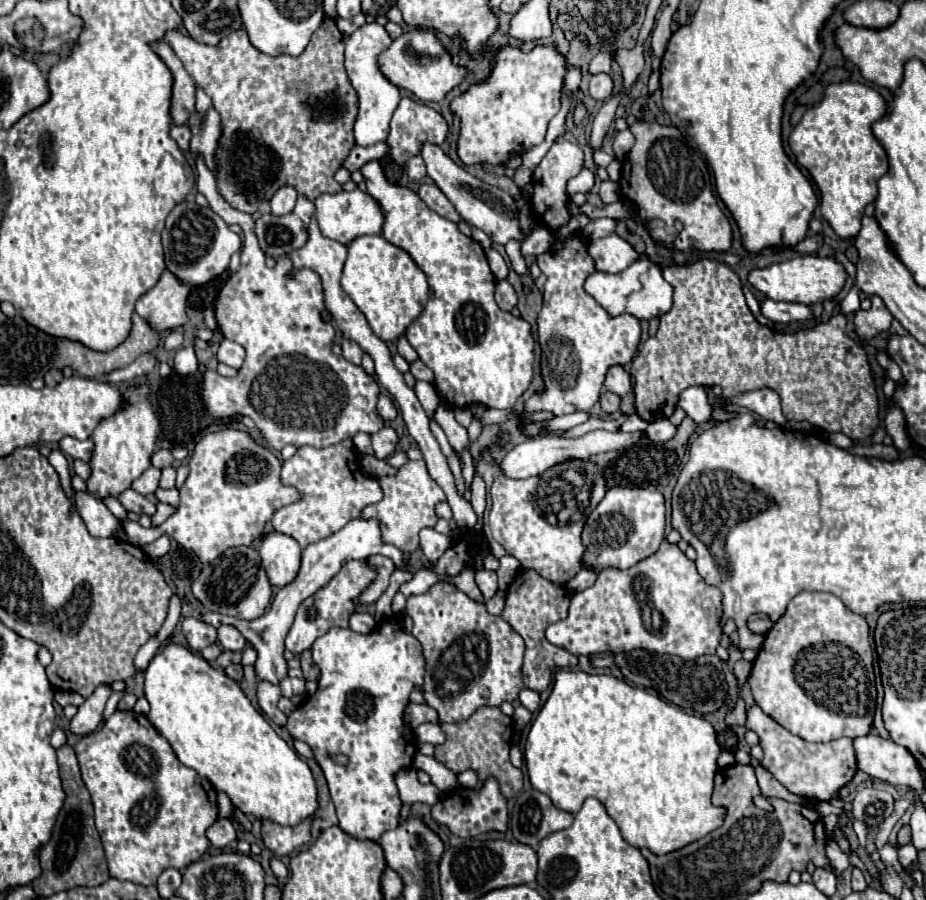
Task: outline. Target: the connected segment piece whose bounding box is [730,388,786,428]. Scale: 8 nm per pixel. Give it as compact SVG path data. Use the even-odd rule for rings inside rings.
M770 388L746 392L746 394L742 394L742 396L732 398L730 402L732 402L732 404L746 406L748 410L760 414L762 418L772 420L772 422L778 424L780 428L786 426L786 418L784 418L782 408L780 408L780 396L778 396L774 390L770 390Z

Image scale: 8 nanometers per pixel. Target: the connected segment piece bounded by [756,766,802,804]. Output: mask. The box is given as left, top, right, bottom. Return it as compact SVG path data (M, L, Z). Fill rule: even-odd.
M758 766L756 768L756 778L758 778L758 784L760 784L760 790L764 796L774 796L774 798L784 798L788 802L794 802L794 804L802 804L802 798L788 792L766 768Z

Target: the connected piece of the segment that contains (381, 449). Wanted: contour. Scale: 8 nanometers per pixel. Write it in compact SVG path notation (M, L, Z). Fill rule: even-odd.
M385 425L382 430L378 430L376 434L372 434L372 448L374 448L376 458L380 458L380 460L386 460L396 450L396 444L398 444L398 436L396 436L394 428L390 428L388 425Z

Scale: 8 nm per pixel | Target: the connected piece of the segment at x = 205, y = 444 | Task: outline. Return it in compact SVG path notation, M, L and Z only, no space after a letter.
M226 428L204 436L196 444L188 466L190 476L180 488L180 506L158 528L142 528L138 522L128 520L126 508L114 496L102 498L108 510L124 522L124 530L128 532L130 542L138 548L150 544L162 534L168 534L186 550L196 552L196 556L206 564L232 546L250 546L256 538L262 536L264 524L276 510L300 500L296 488L282 486L280 482L282 460L268 448L258 446L242 430Z

